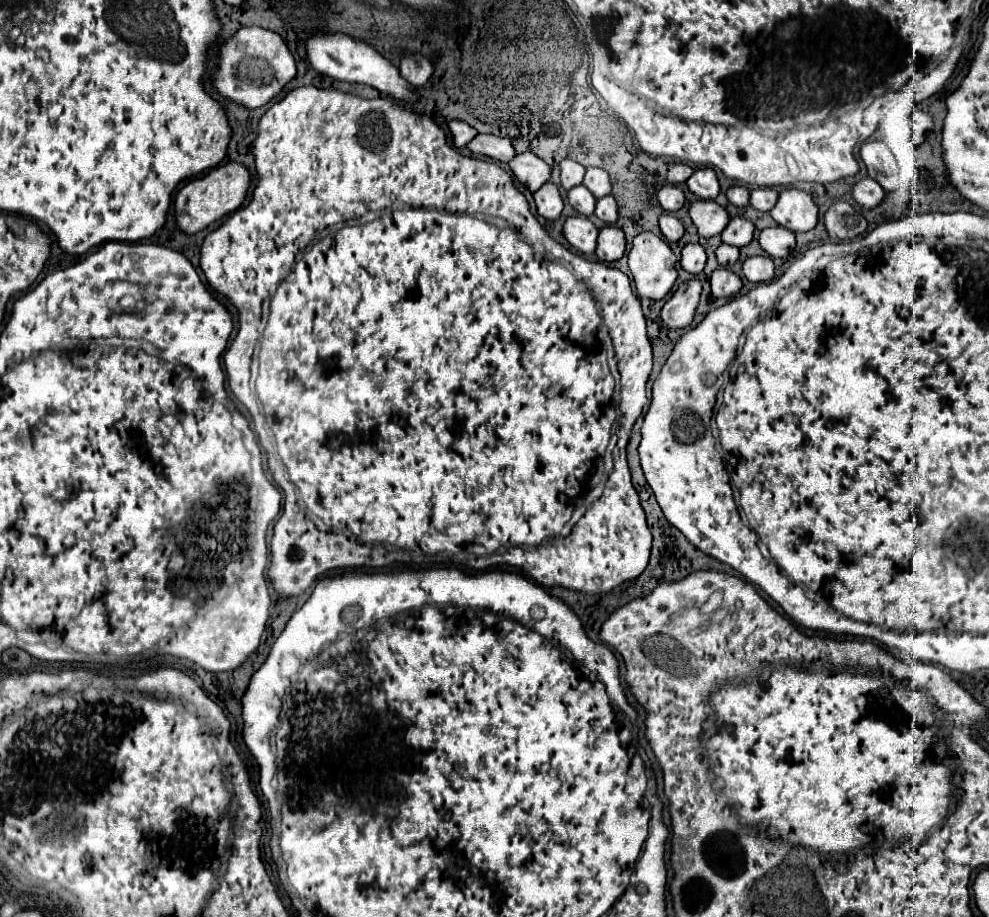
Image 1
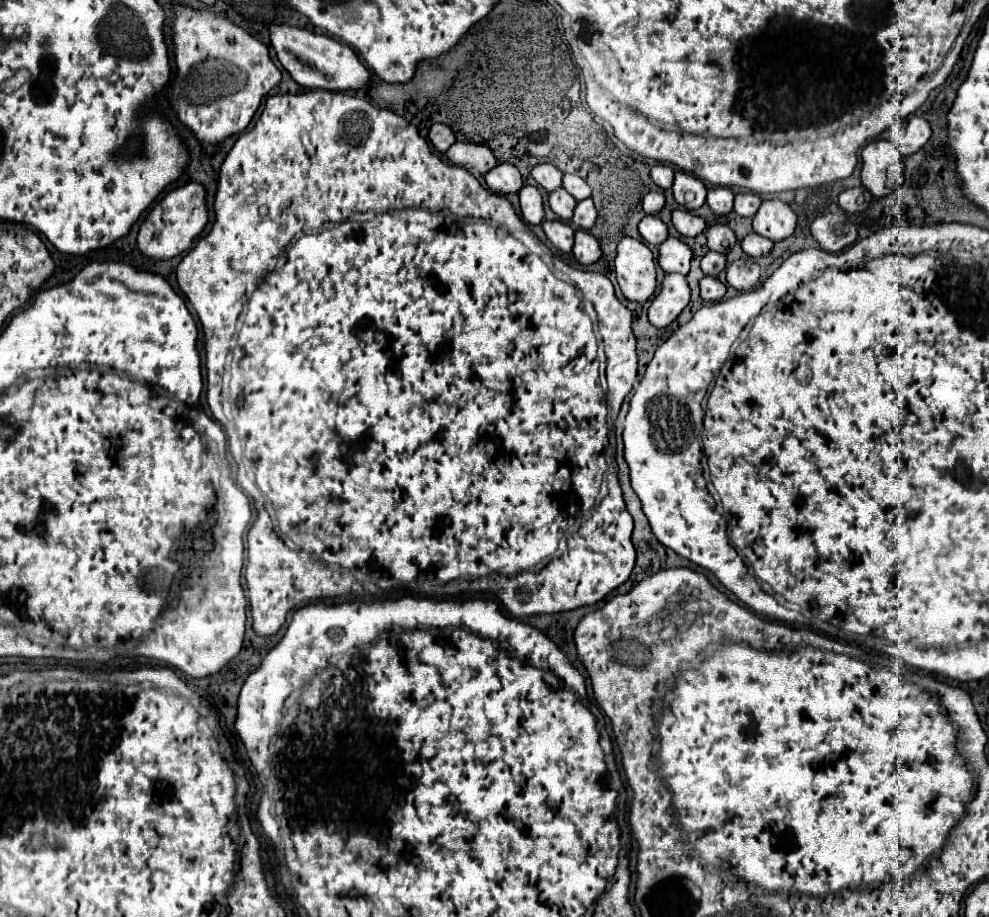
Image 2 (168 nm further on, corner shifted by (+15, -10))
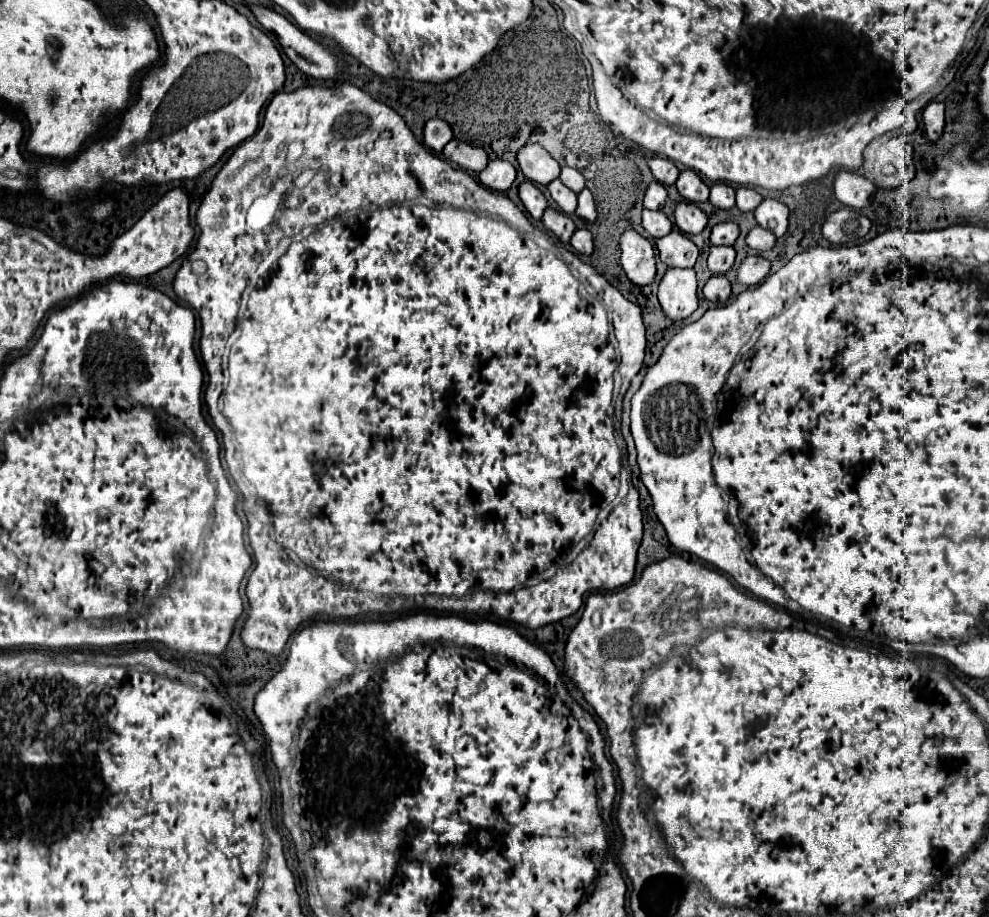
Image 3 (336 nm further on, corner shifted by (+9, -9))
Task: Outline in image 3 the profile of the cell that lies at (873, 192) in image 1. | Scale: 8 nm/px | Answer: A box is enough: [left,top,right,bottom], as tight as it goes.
[833,171,877,211]

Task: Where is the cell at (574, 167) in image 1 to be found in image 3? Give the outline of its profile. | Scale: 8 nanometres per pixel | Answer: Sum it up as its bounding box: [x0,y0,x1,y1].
[517,145,561,185]

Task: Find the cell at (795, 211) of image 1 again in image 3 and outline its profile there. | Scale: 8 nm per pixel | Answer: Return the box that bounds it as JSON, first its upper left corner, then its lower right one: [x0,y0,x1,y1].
[755,199,789,237]

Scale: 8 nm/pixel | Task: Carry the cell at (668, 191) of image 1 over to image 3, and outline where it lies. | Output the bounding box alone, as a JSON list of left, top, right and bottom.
[645,181,667,209]

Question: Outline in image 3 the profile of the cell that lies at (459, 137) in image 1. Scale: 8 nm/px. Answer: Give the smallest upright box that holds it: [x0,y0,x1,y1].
[423,119,453,151]

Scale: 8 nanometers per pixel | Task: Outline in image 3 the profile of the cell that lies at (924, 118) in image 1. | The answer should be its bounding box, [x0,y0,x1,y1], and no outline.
[923,103,945,143]

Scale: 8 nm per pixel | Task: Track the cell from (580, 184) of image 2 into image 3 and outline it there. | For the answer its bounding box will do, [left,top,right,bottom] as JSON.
[559,167,585,193]

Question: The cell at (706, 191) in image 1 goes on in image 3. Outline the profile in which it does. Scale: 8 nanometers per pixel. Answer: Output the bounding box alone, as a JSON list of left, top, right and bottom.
[675,169,709,203]

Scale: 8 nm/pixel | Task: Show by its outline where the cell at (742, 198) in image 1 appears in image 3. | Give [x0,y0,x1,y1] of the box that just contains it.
[709,183,735,209]

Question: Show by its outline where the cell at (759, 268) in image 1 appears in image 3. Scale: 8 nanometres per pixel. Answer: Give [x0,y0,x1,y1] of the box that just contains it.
[737,257,769,287]

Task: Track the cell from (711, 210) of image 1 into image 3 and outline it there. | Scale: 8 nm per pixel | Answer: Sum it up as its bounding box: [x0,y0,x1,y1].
[675,201,707,235]

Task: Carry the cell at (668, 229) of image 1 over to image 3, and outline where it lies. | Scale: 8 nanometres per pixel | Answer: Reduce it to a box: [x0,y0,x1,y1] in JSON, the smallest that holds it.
[643,209,673,239]

